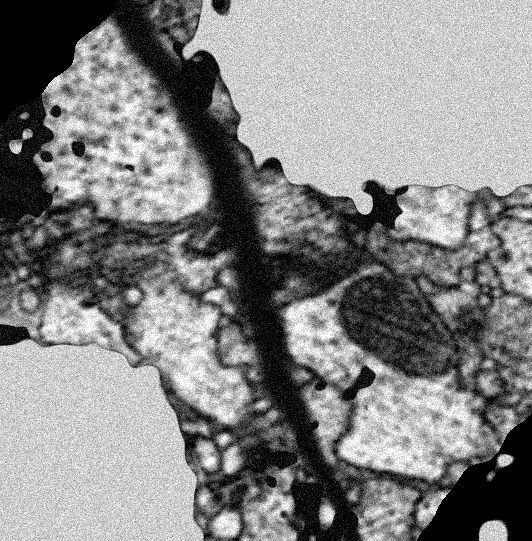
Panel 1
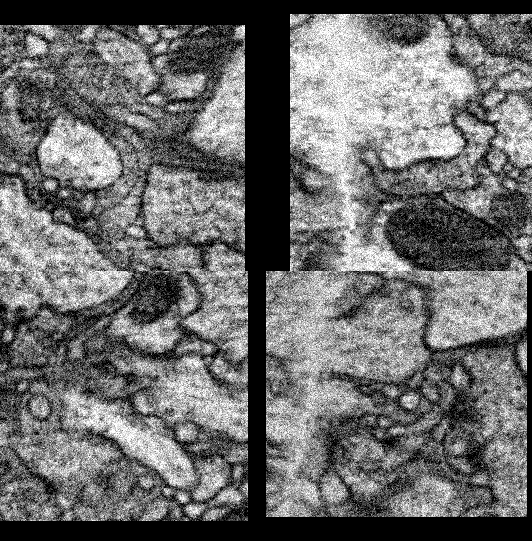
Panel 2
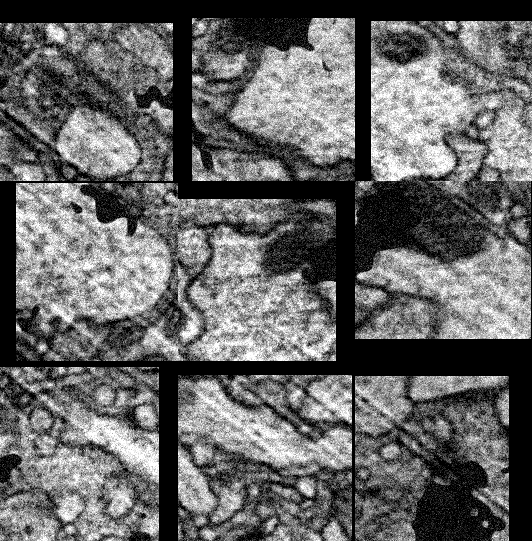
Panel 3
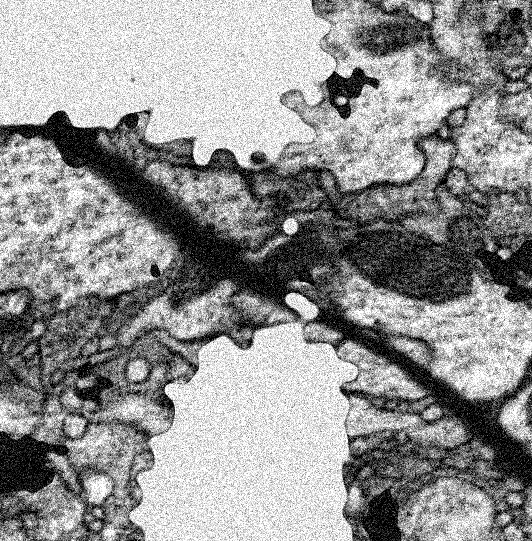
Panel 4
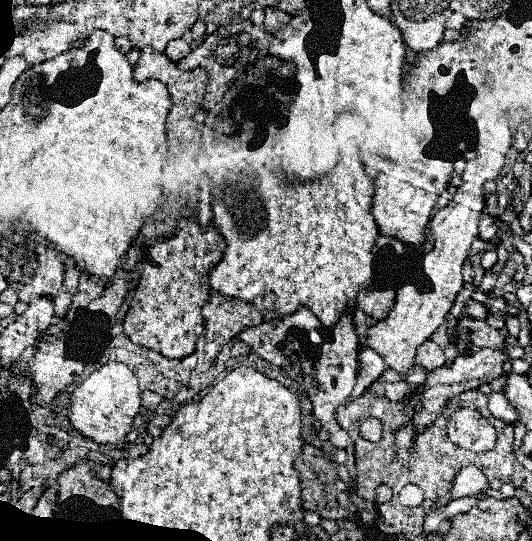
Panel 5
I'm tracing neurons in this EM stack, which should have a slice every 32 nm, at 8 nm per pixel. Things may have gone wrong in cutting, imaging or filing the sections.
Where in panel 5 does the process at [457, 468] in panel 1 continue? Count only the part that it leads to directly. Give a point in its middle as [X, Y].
[379, 0]

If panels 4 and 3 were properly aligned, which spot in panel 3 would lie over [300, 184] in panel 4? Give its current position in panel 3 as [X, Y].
[337, 172]

